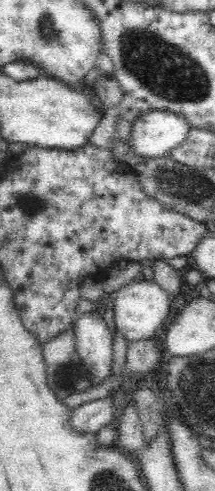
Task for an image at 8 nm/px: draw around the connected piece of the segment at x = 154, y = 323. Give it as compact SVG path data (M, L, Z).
M153 280L130 281L128 285L124 285L122 289L118 289L115 292L112 309L116 330L128 342L150 340L154 336L154 332L163 325L169 312L170 303L171 300L168 294Z

